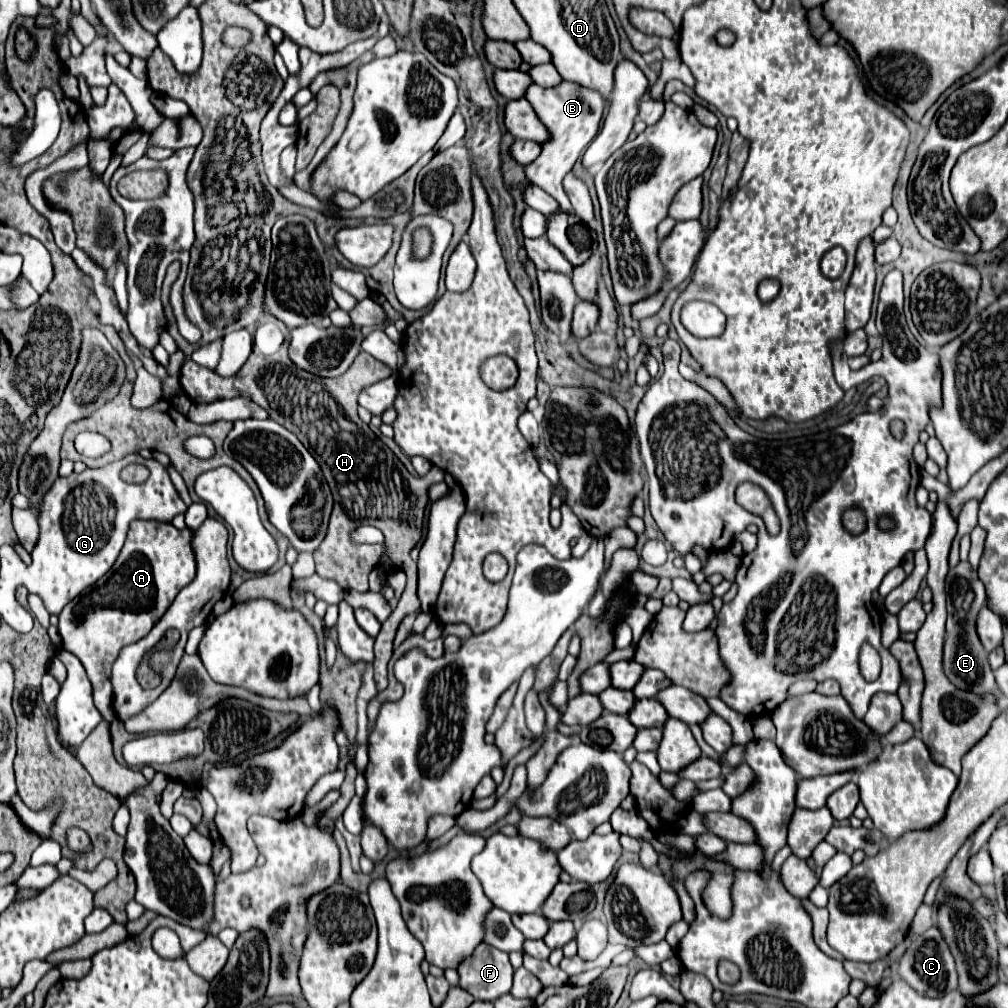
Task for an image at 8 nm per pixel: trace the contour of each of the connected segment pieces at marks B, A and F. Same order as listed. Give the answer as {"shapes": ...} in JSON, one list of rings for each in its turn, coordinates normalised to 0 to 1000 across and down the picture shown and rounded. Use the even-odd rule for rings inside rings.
{"shapes":[[[[557,80],[551,86],[535,86],[527,82],[527,86],[523,86],[521,90],[521,98],[527,102],[535,120],[541,122],[547,134],[547,140],[539,144],[539,152],[521,166],[521,174],[529,184],[535,184],[537,188],[541,188],[555,201],[557,209],[568,211],[568,205],[557,186],[557,180],[568,168],[576,150],[588,140],[588,136],[594,130],[594,122],[596,122],[598,108],[600,108],[598,94],[582,86],[574,86],[566,80]]],[[[132,517],[122,547],[110,566],[94,580],[74,592],[59,610],[59,630],[63,644],[76,650],[92,680],[94,701],[104,715],[112,715],[110,703],[110,660],[124,640],[142,634],[162,612],[174,590],[191,576],[193,553],[189,547],[189,527],[174,525],[170,519]],[[82,596],[96,596],[82,610]]],[[[475,936],[467,949],[455,955],[453,965],[455,979],[467,983],[467,987],[475,993],[491,993],[493,989],[505,985],[509,977],[505,947],[483,936]]]]}

